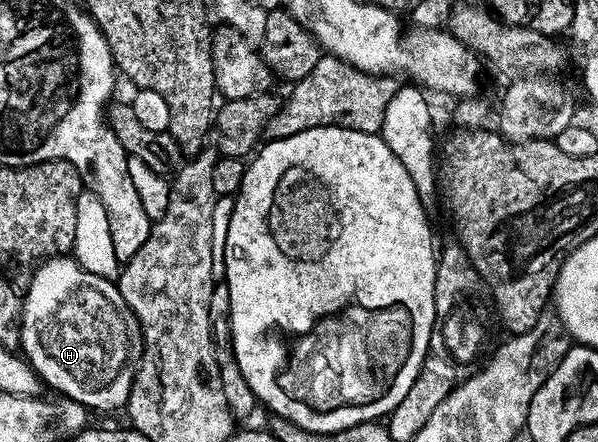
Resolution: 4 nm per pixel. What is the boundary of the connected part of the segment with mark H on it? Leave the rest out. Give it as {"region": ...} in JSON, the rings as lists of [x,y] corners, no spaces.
{"region":[[[67,256],[45,260],[36,267],[31,278],[17,327],[22,355],[46,387],[48,384],[56,388],[60,397],[76,400],[88,410],[100,408],[107,412],[110,408],[122,409],[126,405],[131,393],[133,370],[139,367],[139,360],[143,357],[143,329],[138,318],[128,309],[115,280],[89,274],[89,270]]]}

